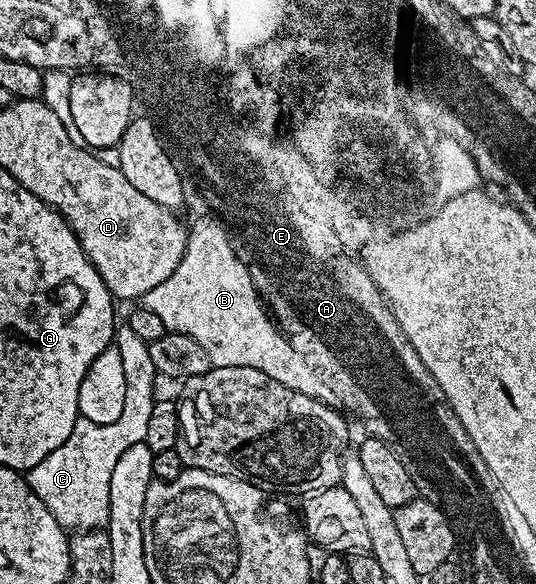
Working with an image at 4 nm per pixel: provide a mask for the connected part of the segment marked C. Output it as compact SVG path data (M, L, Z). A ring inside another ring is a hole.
M126 321L117 324L113 342L121 354L126 382L125 404L118 421L97 425L94 421L79 417L66 441L26 473L30 489L38 493L38 499L68 531L101 530L107 526L113 468L127 449L144 441L156 400L154 387L158 376L154 361L150 358L148 343L135 335L134 329Z

